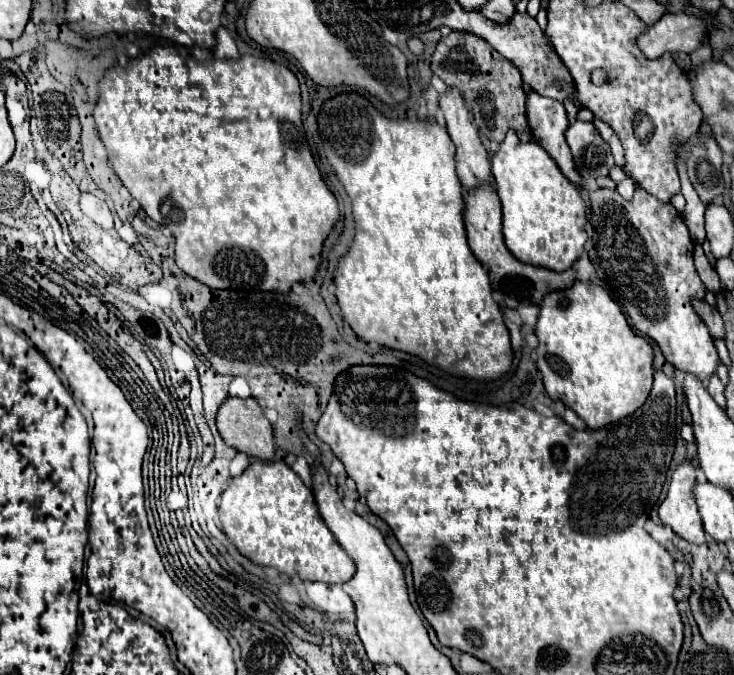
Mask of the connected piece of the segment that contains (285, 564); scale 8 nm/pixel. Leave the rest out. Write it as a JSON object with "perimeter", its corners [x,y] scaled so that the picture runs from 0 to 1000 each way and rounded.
{"perimeter":[[[343,686],[327,707],[313,710],[300,742],[300,772],[308,796],[341,831],[373,840],[395,855],[439,864],[471,864],[485,837],[447,787],[433,760],[425,724],[390,686]]]}

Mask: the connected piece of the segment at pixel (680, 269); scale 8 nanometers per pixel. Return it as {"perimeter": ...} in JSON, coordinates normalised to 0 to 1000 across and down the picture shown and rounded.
{"perimeter":[[[826,277],[809,280],[804,283],[804,304],[807,304],[807,313],[801,316],[804,360],[798,363],[798,375],[812,399],[815,413],[823,419],[831,437],[853,458],[864,484],[896,508],[907,535],[913,535],[926,550],[937,550],[948,556],[956,564],[967,559],[975,550],[978,523],[970,508],[970,496],[965,484],[940,452],[943,440],[959,443],[962,425],[956,422],[946,399],[946,387],[943,387],[946,360],[940,354],[929,319],[916,307],[916,301],[899,301],[877,280],[866,280],[861,298],[853,298],[839,280],[826,280]]]}

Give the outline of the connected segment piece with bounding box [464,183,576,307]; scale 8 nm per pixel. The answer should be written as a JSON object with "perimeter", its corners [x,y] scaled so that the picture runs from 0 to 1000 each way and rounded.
{"perimeter":[[[651,271],[632,289],[632,333],[638,345],[638,360],[649,384],[665,396],[665,404],[670,407],[670,419],[676,422],[678,434],[684,437],[684,446],[692,455],[706,455],[708,449],[736,449],[738,440],[757,428],[771,428],[785,416],[785,407],[779,399],[768,404],[749,401],[744,396],[717,393],[695,378],[695,372],[687,363],[684,354],[684,304],[678,295],[678,286],[673,283],[670,271]]]}

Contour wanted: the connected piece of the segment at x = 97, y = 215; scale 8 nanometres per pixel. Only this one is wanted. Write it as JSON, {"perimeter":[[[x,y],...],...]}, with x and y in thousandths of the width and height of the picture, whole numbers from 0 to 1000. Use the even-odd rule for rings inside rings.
{"perimeter":[[[112,286],[109,292],[109,310],[114,319],[120,319],[128,330],[134,330],[139,339],[153,339],[153,316],[144,304],[142,295],[125,289],[125,286]]]}

